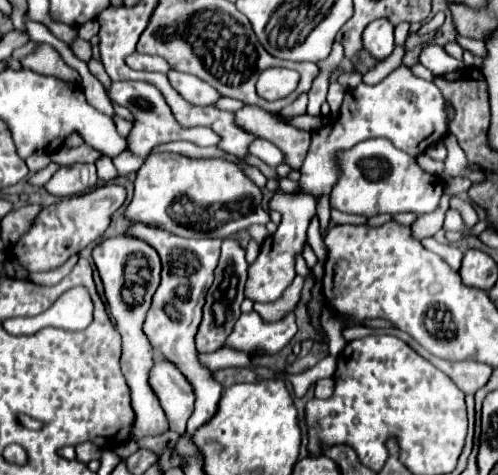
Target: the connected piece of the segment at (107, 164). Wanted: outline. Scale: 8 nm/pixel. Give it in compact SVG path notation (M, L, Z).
M103 158L103 160L97 162L97 174L99 174L99 180L103 180L103 182L111 182L119 176L111 158Z

